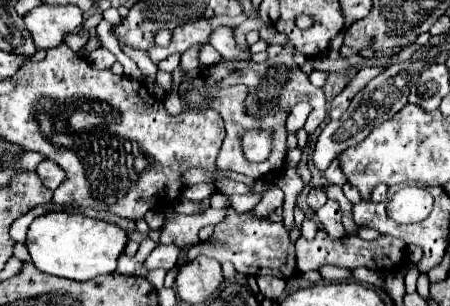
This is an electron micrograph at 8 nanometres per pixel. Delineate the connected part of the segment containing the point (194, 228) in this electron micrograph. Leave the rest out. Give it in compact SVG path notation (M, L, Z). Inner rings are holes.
M208 208L206 212L196 214L196 216L176 214L172 220L164 220L160 242L176 244L176 246L180 246L180 248L200 244L200 238L198 238L200 228L204 228L204 226L208 226L208 224L216 224L216 222L220 222L224 216L226 216L224 210L214 210L214 208Z

